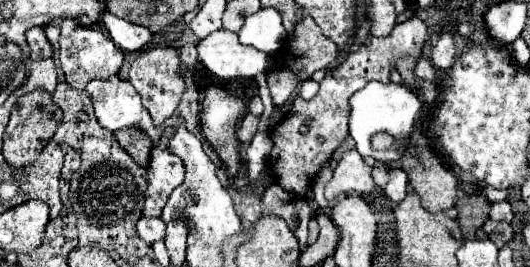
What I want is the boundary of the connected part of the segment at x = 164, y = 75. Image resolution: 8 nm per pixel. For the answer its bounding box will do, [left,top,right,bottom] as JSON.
[130,48,184,126]

